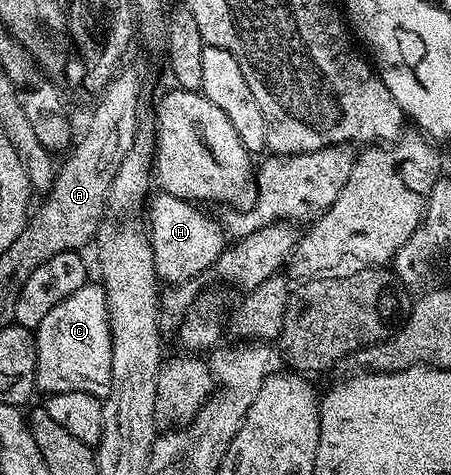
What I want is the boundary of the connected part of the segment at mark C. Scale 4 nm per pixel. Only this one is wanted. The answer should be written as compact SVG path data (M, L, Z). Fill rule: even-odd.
M86 282L71 298L63 298L35 329L37 337L37 388L45 394L55 392L86 392L98 398L108 396L113 385L113 335L109 329L109 307L105 289L100 283Z

